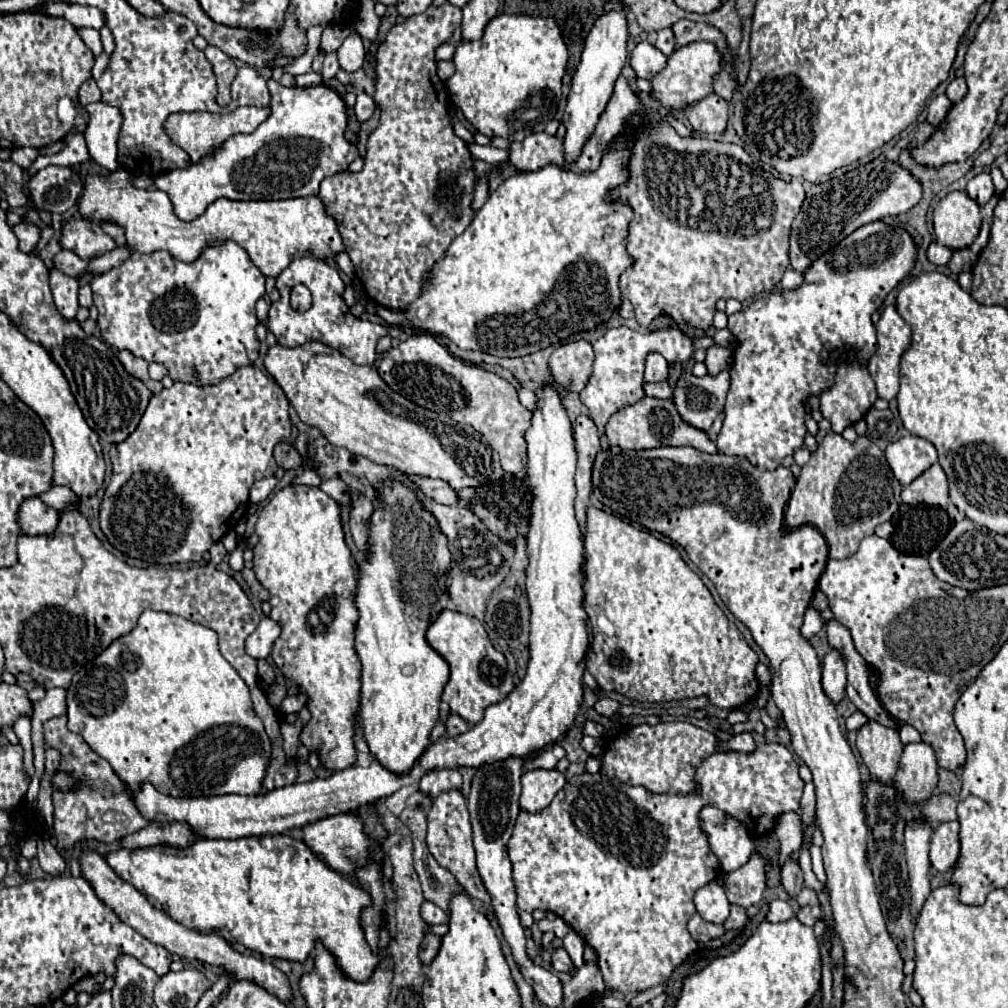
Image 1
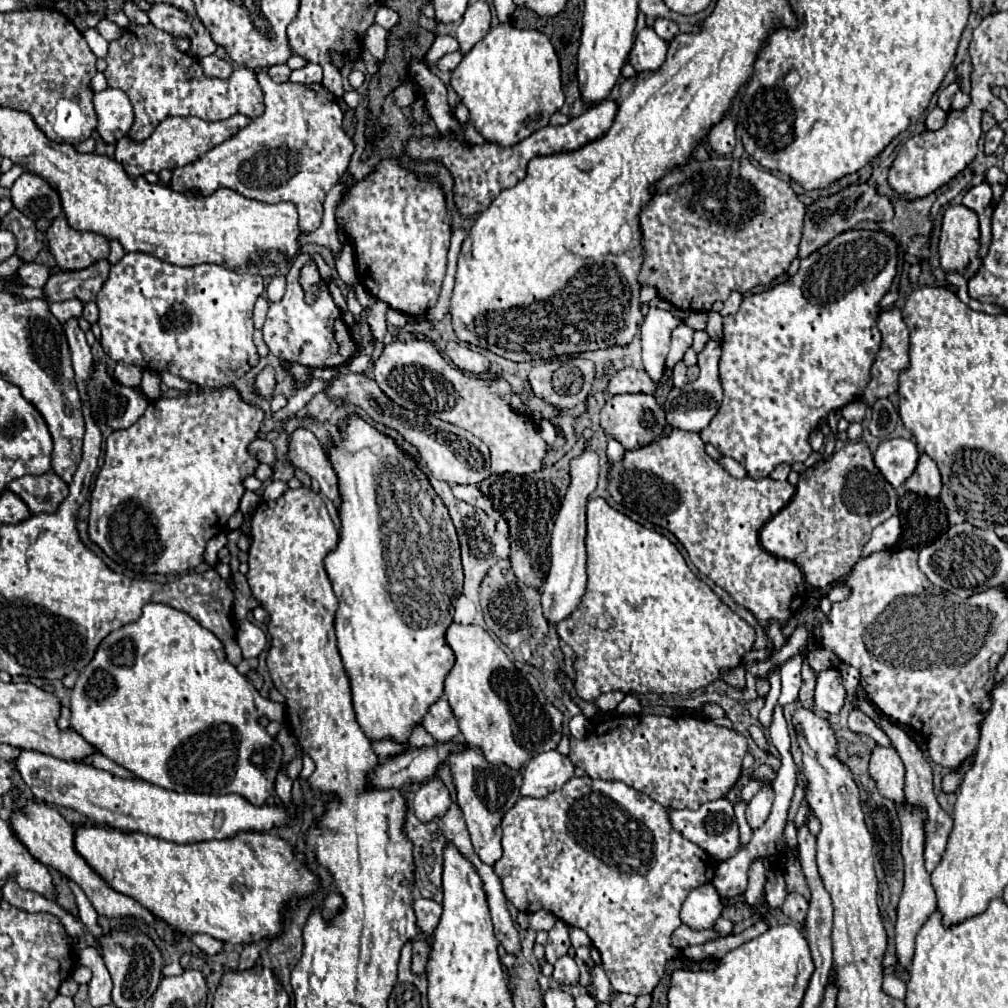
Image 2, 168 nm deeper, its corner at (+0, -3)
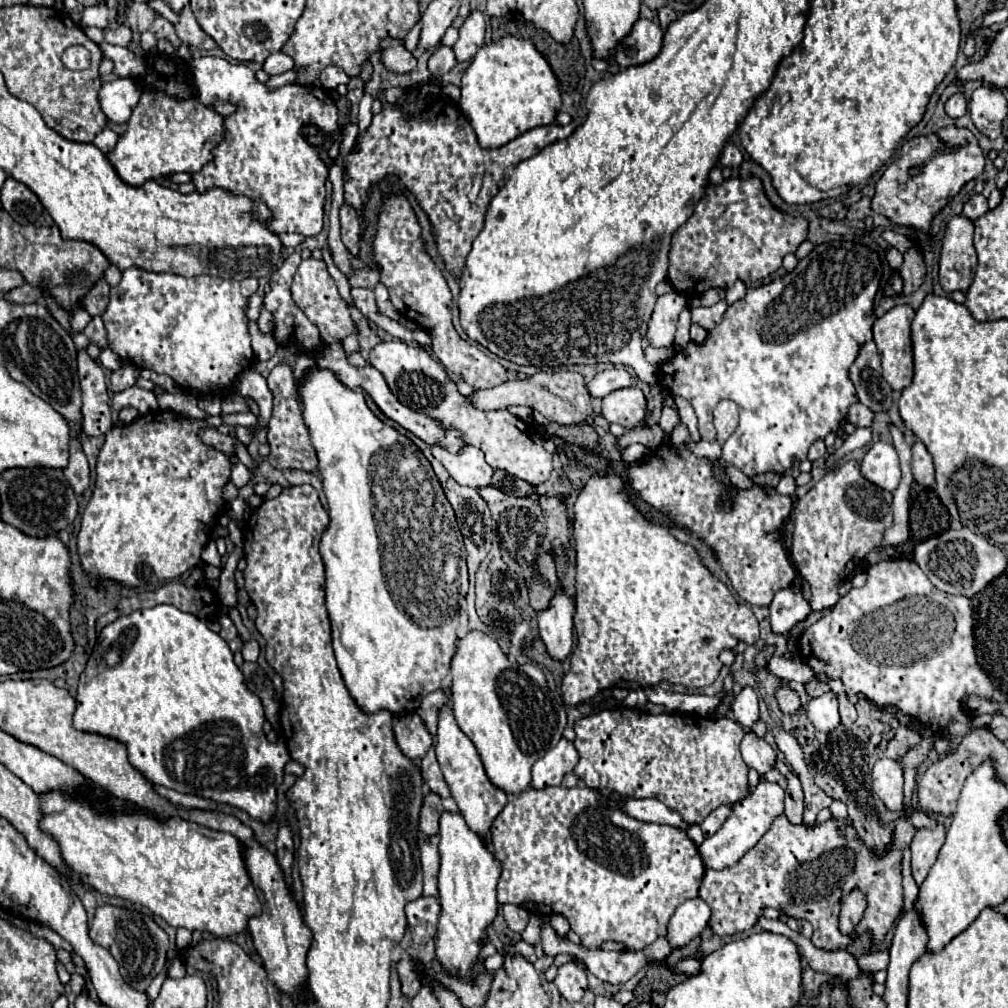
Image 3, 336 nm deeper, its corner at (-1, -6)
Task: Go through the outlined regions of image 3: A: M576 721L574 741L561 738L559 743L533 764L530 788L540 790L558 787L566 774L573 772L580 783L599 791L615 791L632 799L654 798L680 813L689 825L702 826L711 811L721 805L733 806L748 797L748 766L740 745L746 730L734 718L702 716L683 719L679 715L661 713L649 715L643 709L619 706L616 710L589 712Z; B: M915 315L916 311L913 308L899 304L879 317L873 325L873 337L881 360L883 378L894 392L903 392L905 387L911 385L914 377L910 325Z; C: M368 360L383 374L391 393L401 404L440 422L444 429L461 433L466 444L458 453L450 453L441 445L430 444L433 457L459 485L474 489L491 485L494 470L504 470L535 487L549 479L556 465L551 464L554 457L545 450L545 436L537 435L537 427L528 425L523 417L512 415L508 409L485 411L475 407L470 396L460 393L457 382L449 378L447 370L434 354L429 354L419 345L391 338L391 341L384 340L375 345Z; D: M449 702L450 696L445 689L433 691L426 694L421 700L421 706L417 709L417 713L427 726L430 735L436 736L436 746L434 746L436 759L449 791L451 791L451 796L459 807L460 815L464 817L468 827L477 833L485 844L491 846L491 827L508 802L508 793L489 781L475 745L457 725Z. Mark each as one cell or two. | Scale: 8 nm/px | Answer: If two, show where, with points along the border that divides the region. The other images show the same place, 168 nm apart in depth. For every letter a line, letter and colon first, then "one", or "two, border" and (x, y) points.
A: two, border (572, 741), (578, 755), (578, 761), (572, 769), (573, 771)
B: one
C: two, border (466, 444), (476, 446), (483, 454), (484, 460), (494, 469)
D: two, border (448, 705), (439, 714), (436, 735)

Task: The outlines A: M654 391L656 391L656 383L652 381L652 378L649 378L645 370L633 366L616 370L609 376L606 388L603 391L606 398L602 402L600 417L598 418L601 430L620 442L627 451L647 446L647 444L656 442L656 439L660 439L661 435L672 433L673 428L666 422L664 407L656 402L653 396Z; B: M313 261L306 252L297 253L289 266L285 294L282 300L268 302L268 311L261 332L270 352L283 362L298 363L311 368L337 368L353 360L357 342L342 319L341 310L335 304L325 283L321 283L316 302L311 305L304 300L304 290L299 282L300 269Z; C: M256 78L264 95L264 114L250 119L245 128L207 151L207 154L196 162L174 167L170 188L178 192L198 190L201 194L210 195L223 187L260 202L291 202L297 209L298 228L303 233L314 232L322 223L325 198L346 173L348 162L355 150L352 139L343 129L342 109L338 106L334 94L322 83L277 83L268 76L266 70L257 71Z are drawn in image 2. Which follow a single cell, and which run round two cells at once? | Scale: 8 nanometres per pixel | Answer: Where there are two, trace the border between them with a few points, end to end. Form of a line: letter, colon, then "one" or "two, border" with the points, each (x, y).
A: two, border (652, 395), (638, 391), (636, 393), (615, 393), (606, 397)
B: one
C: one

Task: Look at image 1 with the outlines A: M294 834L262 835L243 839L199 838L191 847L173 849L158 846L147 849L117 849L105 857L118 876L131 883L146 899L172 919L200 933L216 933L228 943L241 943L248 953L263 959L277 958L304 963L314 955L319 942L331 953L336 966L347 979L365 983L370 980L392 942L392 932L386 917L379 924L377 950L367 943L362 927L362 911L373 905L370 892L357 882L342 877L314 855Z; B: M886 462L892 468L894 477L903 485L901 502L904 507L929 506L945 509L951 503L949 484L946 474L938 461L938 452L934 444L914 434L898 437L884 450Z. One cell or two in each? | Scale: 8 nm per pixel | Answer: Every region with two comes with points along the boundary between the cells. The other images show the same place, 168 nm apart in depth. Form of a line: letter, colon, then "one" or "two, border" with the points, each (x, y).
A: one
B: two, border (938, 463), (934, 462), (903, 486)

